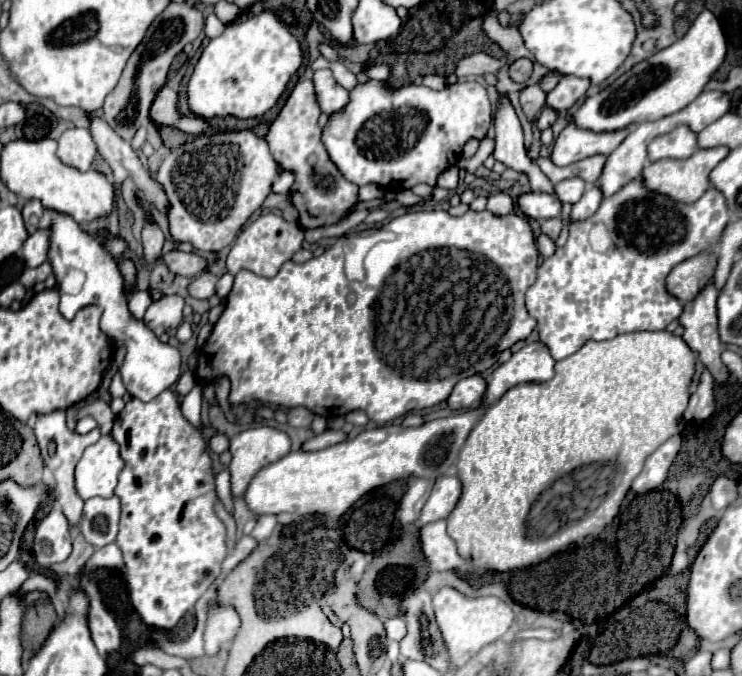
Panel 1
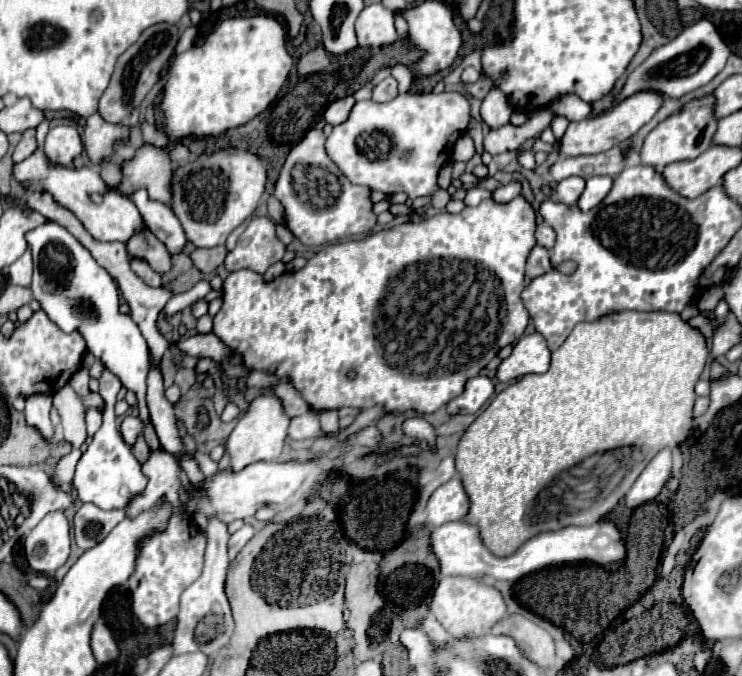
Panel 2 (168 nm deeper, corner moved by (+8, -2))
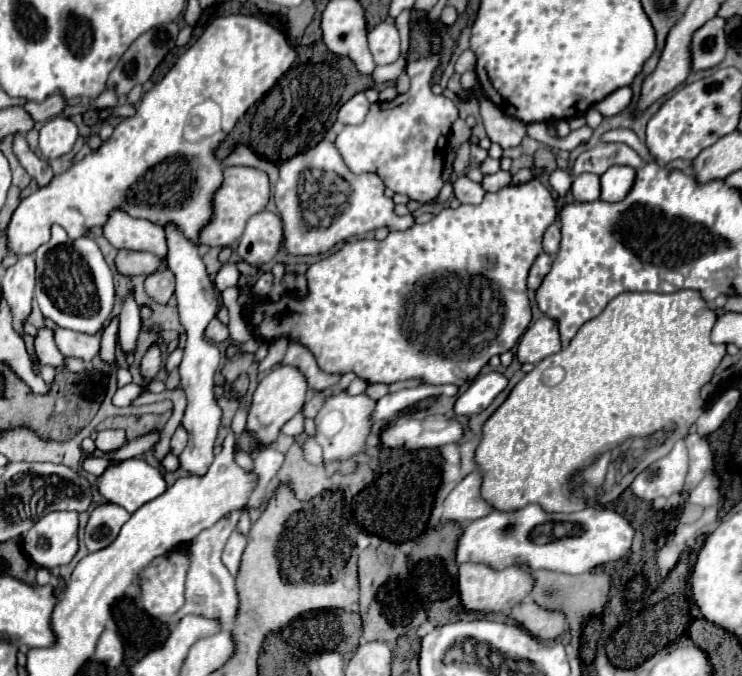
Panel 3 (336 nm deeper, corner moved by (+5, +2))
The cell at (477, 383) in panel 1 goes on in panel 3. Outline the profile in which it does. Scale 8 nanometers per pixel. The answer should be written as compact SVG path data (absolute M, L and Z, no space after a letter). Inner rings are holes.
M490 372L490 374L480 374L476 378L476 382L458 396L454 412L460 416L472 416L472 414L480 414L482 410L486 410L494 398L508 386L508 378L500 372Z

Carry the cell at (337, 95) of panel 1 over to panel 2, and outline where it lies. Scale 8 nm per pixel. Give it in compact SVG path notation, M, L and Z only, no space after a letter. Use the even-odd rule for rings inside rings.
M353 96L339 98L339 100L331 102L331 104L329 104L329 106L323 110L321 118L323 118L325 122L329 122L329 124L333 124L333 126L337 126L337 124L345 122L345 118L349 116L349 110L351 110L353 102L355 102L355 100L353 100Z

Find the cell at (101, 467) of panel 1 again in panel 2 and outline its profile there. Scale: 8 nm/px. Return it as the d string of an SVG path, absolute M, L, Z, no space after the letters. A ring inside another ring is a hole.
M105 370L99 378L99 388L101 388L99 394L105 400L103 424L95 432L95 436L93 436L91 444L87 446L87 450L83 452L81 460L77 462L73 486L75 486L77 496L79 496L81 502L93 502L103 510L113 510L113 508L125 508L129 498L145 488L147 478L143 476L141 466L139 466L137 458L133 456L131 448L121 442L121 436L117 432L117 422L115 422L117 416L113 412L113 406L117 402L115 396L121 388L121 382L117 382L117 378L113 378L113 374L109 374L109 370Z

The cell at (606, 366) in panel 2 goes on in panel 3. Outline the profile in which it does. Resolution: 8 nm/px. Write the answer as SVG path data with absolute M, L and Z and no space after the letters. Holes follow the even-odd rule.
M680 290L674 294L654 294L654 292L624 292L620 296L616 296L606 310L596 316L594 320L588 320L578 334L572 338L568 348L562 348L558 354L552 354L548 358L544 358L542 362L538 362L534 366L532 372L528 372L510 392L508 400L488 418L488 422L484 424L484 434L480 440L480 446L476 450L476 464L480 468L480 472L484 474L482 478L482 494L486 498L486 502L490 502L496 510L500 512L512 512L512 510L520 510L528 504L540 504L544 510L548 512L576 512L582 510L586 506L596 506L596 504L606 504L610 500L614 500L618 494L622 494L630 484L632 478L636 478L636 474L640 474L642 468L648 468L650 462L656 460L656 456L668 454L668 450L672 450L674 442L678 438L684 438L688 434L688 428L696 422L696 418L704 412L704 402L700 398L700 388L704 384L708 384L714 376L714 370L718 368L718 364L722 362L722 358L726 356L726 344L712 344L710 340L710 332L712 326L716 324L718 316L714 310L710 310L708 302L702 298L702 294L698 290ZM550 366L562 366L566 370L566 378L558 384L558 386L544 386L540 382L540 376L546 368ZM516 410L522 410L522 418L540 418L540 422L516 422ZM604 452L616 452L616 458L612 462L612 468L606 474L606 480L602 486L592 486L584 480L582 476L582 468L590 466L600 454Z

